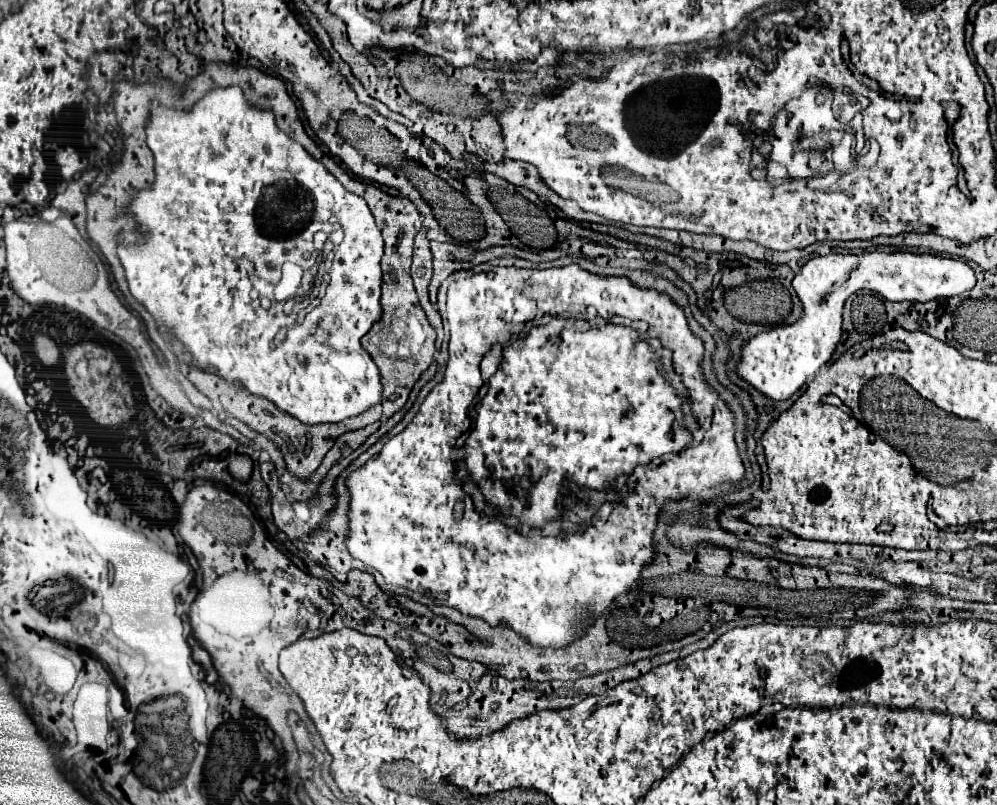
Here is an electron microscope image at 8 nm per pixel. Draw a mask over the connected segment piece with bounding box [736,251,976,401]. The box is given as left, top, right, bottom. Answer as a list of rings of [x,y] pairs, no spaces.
[[[866,251],[860,255],[832,253],[828,257],[814,257],[800,267],[792,281],[804,309],[800,321],[754,335],[742,347],[736,375],[772,401],[788,399],[832,357],[842,335],[842,307],[854,291],[876,291],[888,301],[932,301],[960,295],[974,285],[976,277],[968,263],[936,255]]]

